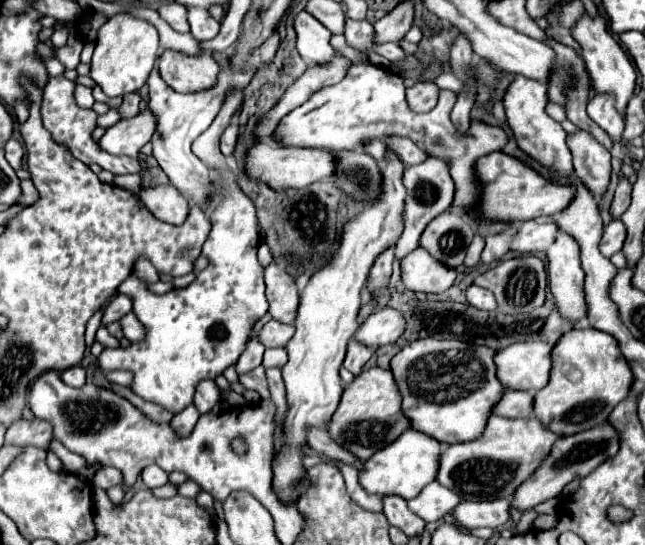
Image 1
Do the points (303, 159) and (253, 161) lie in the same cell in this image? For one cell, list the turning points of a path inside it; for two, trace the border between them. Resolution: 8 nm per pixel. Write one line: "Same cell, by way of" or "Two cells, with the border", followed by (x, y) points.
Same cell, by way of (277, 162)

